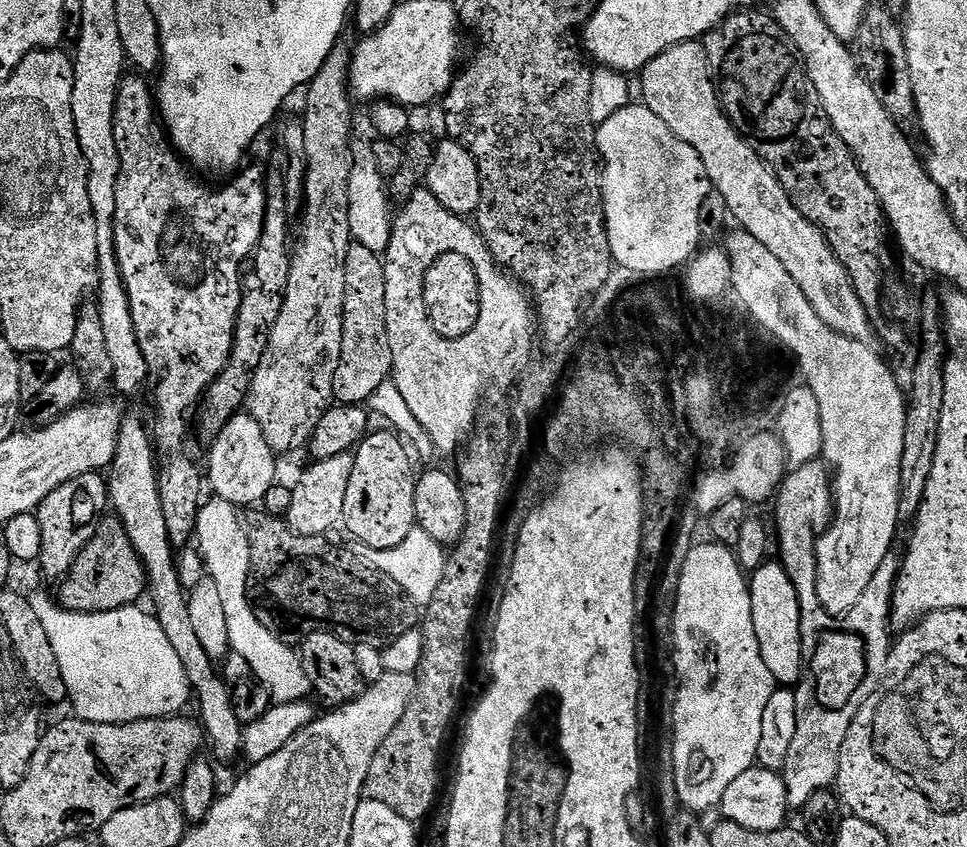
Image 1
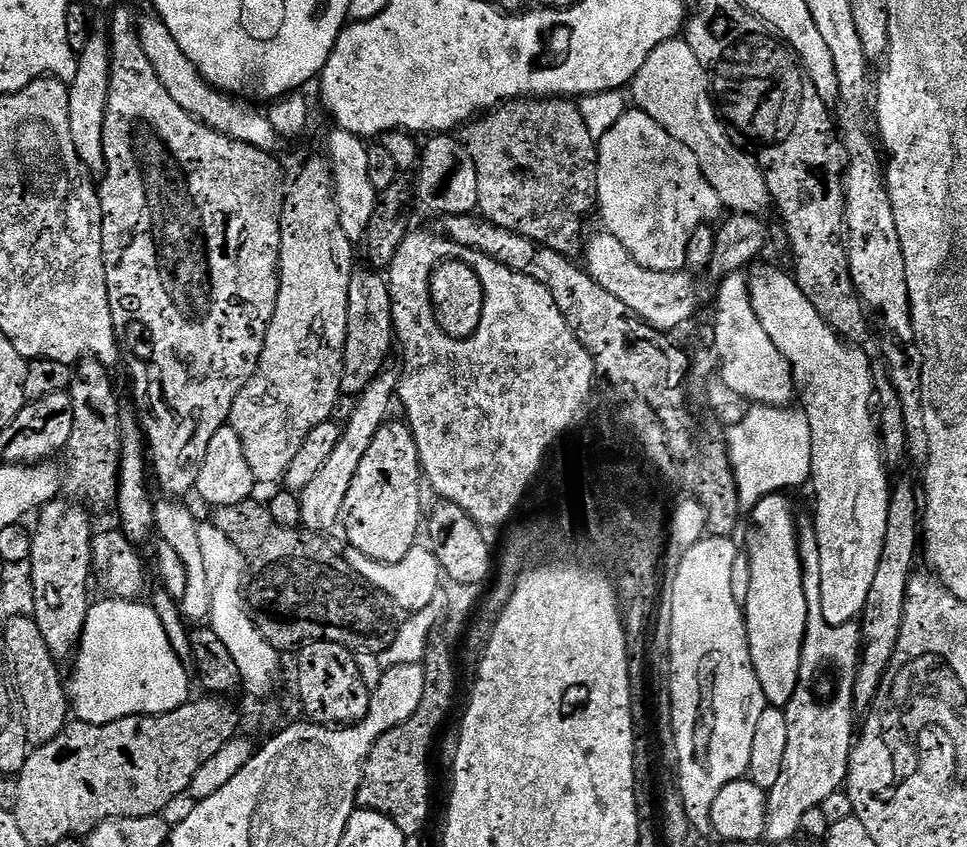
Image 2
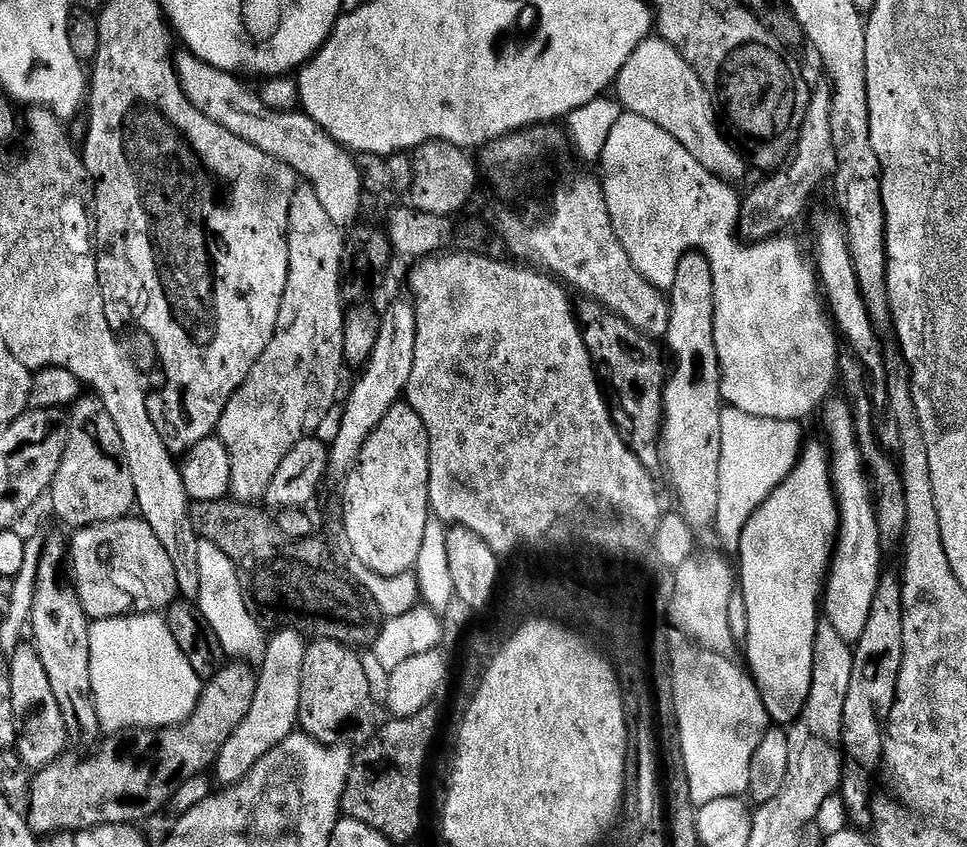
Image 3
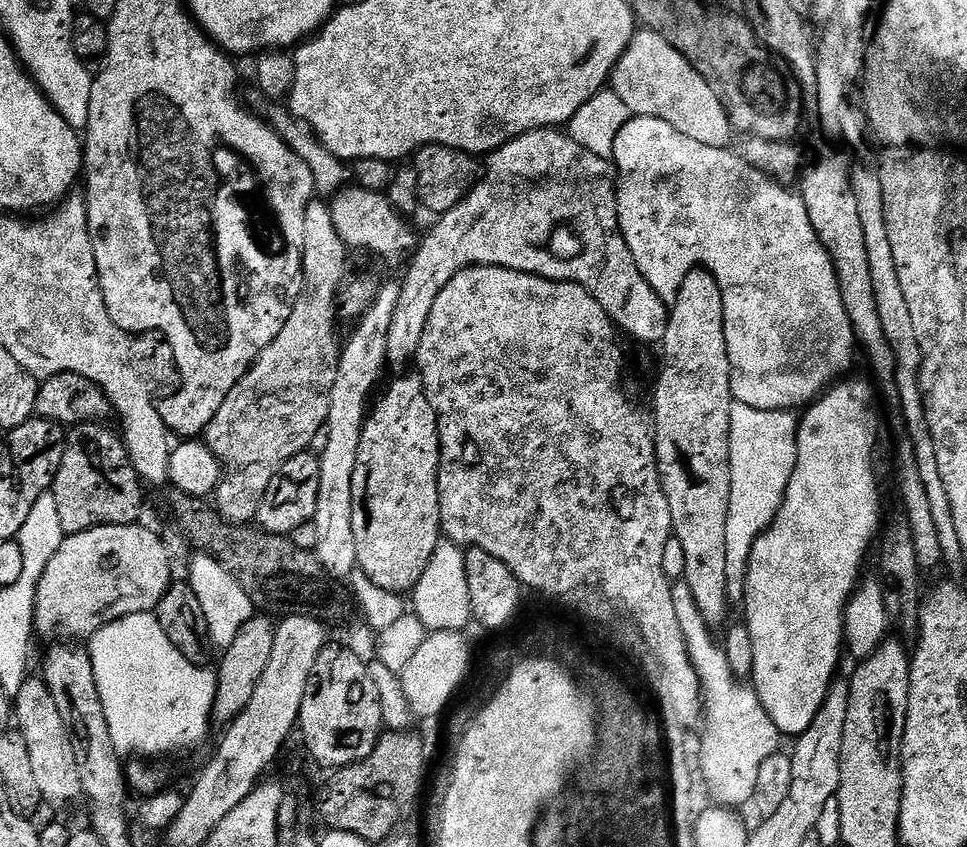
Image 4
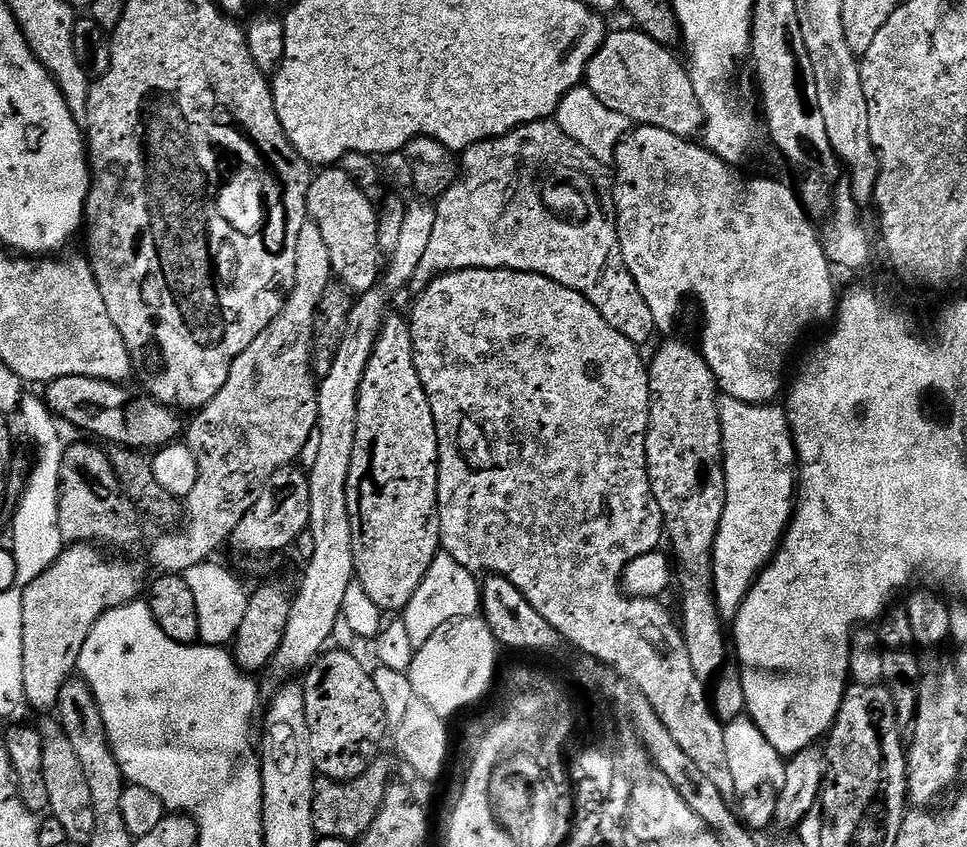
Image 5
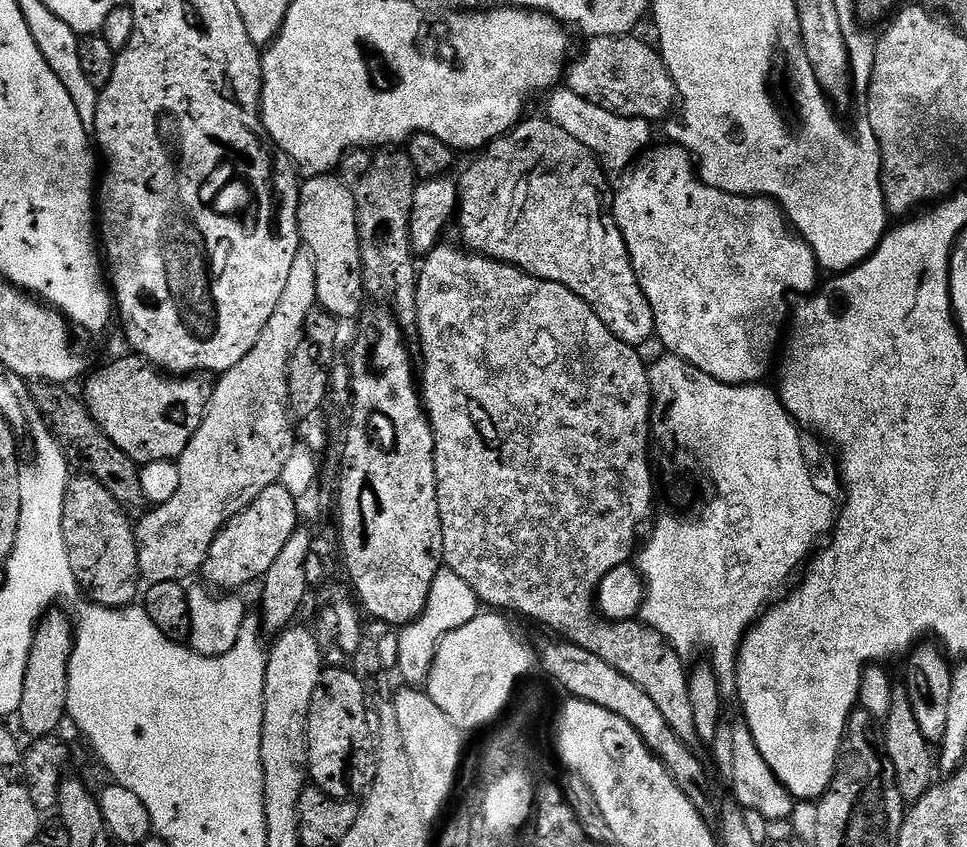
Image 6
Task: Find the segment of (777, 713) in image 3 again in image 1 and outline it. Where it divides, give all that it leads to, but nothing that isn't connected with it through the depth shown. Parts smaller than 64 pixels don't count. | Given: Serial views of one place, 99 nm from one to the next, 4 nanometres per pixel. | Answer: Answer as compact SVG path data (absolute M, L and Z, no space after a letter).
M765 562L751 573L752 613L754 634L758 634L758 650L762 650L762 662L780 686L792 686L799 681L802 666L800 645L800 607L798 594L794 594L794 582L779 562Z

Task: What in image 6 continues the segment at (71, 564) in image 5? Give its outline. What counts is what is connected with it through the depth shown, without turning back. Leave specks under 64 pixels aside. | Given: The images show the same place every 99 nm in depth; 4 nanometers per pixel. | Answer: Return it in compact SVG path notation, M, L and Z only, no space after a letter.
M52 610L40 617L32 636L30 658L22 682L22 702L18 713L20 728L28 738L50 736L57 731L67 712L67 674L74 639L74 628L63 611Z

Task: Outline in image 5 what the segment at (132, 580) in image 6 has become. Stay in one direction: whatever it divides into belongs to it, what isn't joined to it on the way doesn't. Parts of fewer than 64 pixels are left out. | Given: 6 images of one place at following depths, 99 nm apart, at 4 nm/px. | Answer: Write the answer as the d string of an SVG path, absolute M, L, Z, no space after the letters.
M69 443L64 450L58 506L61 538L69 545L105 544L108 548L132 548L140 540L141 513L122 490L108 452L92 444Z

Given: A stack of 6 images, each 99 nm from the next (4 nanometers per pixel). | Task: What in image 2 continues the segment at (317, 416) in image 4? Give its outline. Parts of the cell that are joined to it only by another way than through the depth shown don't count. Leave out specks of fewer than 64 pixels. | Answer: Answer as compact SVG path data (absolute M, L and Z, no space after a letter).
M320 158L320 160L306 161L301 166L300 173L296 176L296 181L293 184L291 181L290 187L284 193L284 205L282 206L282 214L280 215L280 285L278 286L278 302L274 306L272 320L268 323L266 338L264 339L264 349L260 355L258 366L250 378L250 382L246 382L246 386L242 386L238 398L234 398L234 406L228 415L228 424L236 431L238 438L242 442L242 450L246 454L249 468L254 474L257 485L279 485L284 479L286 470L290 470L290 462L294 462L294 458L298 454L302 442L306 442L306 434L310 434L310 430L314 430L314 426L322 426L322 422L333 419L334 413L332 411L335 410L336 403L342 400L340 379L342 378L342 370L344 369L344 351L346 350L350 278L354 271L352 248L354 248L354 241L346 238L346 234L338 222L336 188L332 184L332 174L327 159Z

